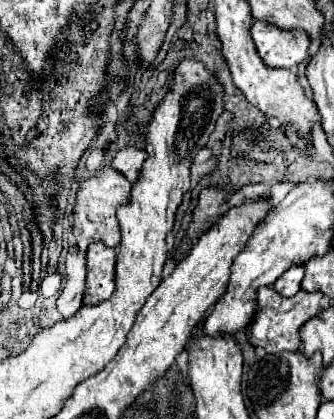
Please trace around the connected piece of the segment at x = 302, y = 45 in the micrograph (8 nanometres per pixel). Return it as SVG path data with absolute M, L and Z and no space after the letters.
M254 20L250 32L260 58L272 68L292 68L308 58L310 38L306 34L288 34L264 20Z

